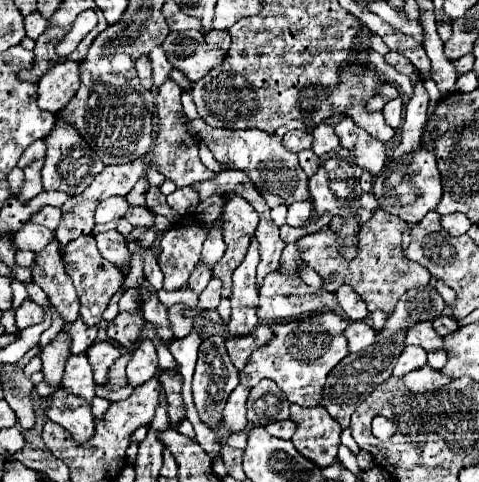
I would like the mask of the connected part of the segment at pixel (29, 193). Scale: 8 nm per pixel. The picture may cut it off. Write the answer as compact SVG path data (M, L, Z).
M44 158L34 160L30 166L24 168L26 180L24 180L24 188L22 188L22 192L20 192L20 200L28 202L28 200L32 200L38 192L42 192L42 176L40 176L42 162L44 162Z

